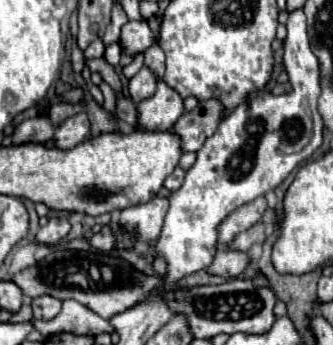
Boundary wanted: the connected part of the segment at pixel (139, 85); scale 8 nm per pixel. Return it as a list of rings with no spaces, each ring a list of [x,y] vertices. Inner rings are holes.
[[[142,66],[142,70],[140,70],[140,72],[130,80],[130,84],[128,84],[130,98],[132,98],[134,102],[142,102],[142,100],[150,98],[150,96],[154,94],[156,82],[158,82],[158,80],[154,78],[152,70],[146,68],[146,66]]]

